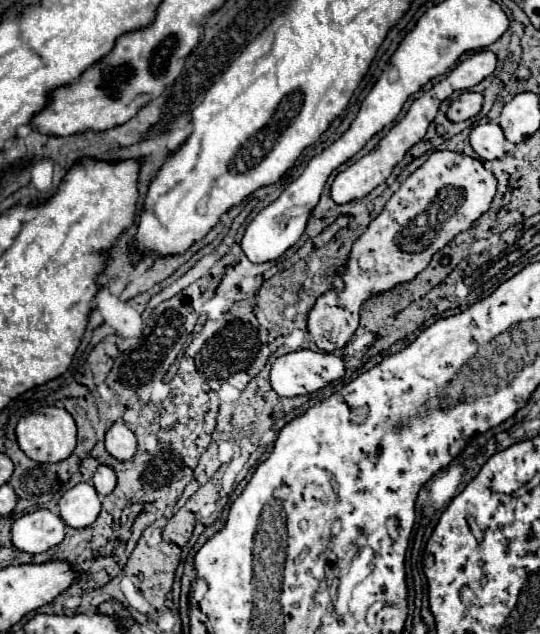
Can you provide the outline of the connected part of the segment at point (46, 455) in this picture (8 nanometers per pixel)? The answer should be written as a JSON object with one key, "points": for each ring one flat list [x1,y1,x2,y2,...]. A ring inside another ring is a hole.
{"points":[[44,407,18,421,16,437,18,437,20,449,30,459,34,459,38,463,58,463,58,461,64,461,66,457,70,457,70,453,76,447,76,423,66,409]]}

